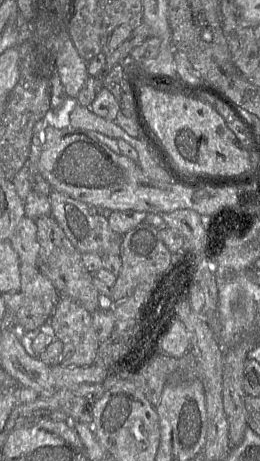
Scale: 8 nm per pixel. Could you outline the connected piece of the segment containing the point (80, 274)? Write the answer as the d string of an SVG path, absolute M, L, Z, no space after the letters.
M52 215L41 216L35 220L37 225L37 240L40 245L37 267L40 272L54 285L60 296L74 299L91 314L98 307L99 292L92 283L92 273L83 265L80 253L66 237Z

